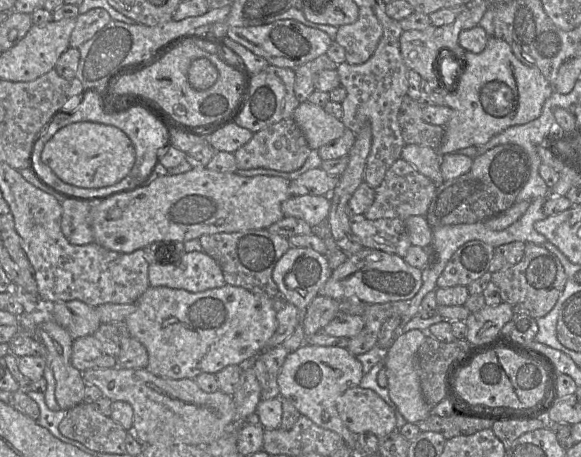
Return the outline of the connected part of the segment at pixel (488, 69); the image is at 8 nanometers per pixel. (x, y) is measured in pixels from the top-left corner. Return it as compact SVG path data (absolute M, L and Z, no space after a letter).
M495 36L489 37L485 49L478 54L465 50L464 58L463 66L459 68L456 64L452 74L451 90L455 90L453 94L448 93L445 97L445 105L449 106L453 113L445 126L442 142L437 148L440 157L462 148L484 145L494 135L509 127L537 119L541 115L545 101L553 92L553 84L547 81L537 68L522 63L514 55L510 45Z

